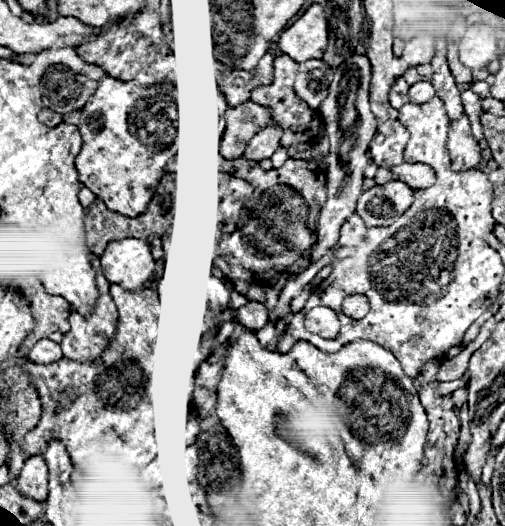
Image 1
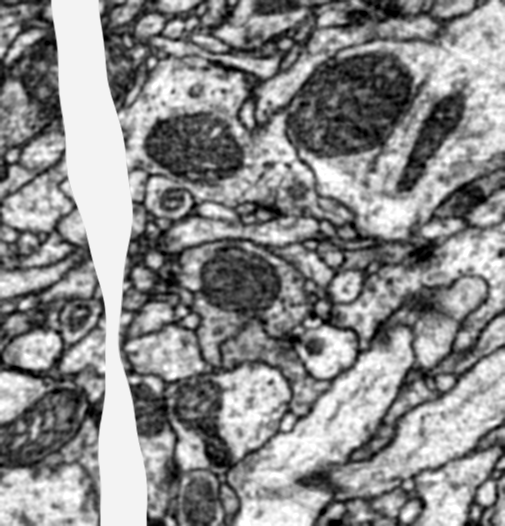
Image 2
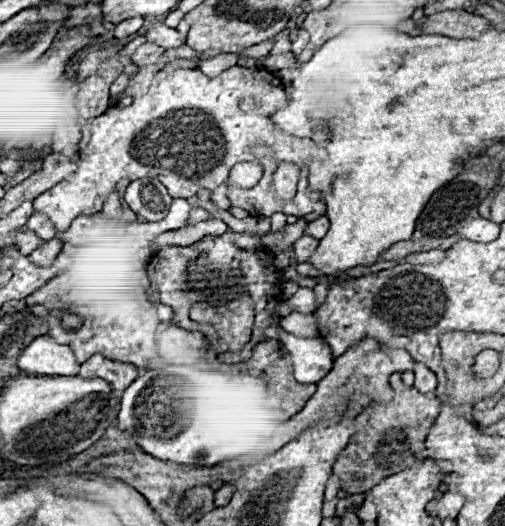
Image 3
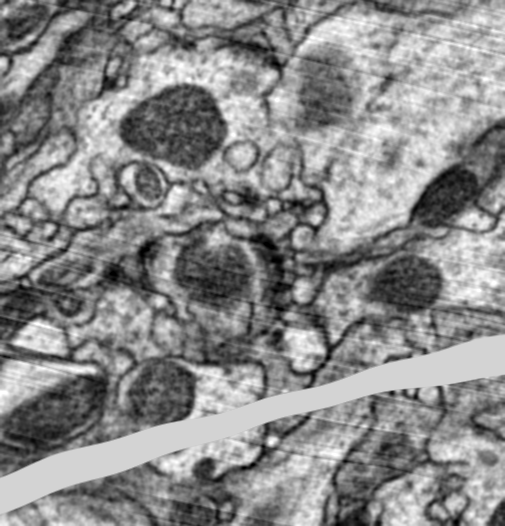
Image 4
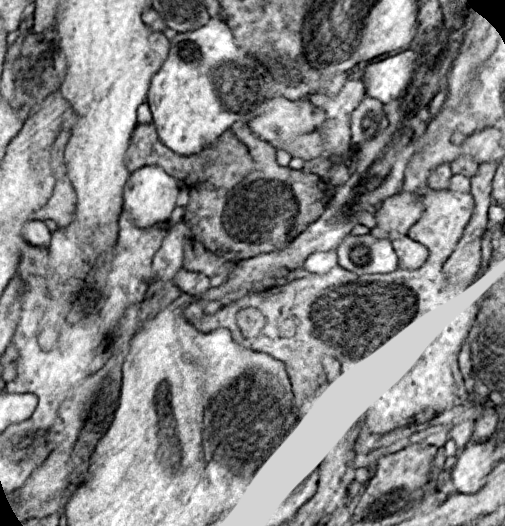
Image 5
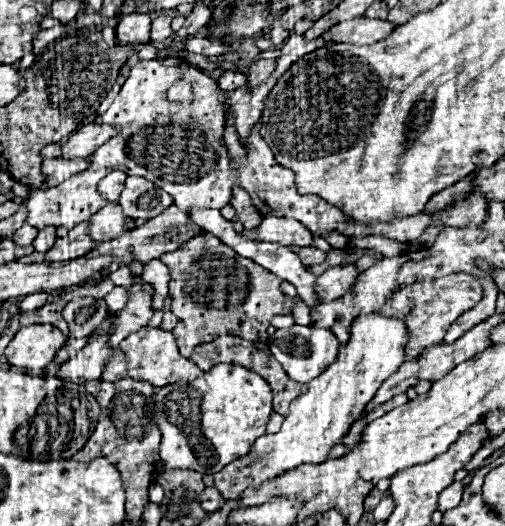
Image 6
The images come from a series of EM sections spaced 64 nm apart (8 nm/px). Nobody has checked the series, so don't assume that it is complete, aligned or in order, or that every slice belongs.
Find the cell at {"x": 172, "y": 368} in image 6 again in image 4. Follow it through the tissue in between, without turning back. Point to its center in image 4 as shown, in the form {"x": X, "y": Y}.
{"x": 141, "y": 349}

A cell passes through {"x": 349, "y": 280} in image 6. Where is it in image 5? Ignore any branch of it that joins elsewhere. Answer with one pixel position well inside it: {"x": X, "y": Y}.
{"x": 167, "y": 259}

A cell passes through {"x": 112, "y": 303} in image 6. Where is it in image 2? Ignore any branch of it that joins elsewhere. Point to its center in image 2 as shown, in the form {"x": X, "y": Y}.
{"x": 131, "y": 300}

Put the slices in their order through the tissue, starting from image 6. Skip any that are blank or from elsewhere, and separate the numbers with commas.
6, 2, 5, 1, 4, 3

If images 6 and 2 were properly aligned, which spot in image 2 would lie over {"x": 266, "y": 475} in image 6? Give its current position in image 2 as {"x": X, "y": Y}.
{"x": 279, "y": 474}

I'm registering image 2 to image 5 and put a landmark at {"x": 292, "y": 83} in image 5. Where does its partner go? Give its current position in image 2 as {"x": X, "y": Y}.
{"x": 141, "y": 388}

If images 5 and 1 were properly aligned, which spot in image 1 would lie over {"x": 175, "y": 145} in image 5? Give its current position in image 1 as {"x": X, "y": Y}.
{"x": 128, "y": 209}

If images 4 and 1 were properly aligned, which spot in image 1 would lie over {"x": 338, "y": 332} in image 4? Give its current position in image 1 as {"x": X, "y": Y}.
{"x": 119, "y": 300}

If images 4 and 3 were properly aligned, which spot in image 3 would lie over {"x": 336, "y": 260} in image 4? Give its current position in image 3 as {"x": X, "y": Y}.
{"x": 340, "y": 272}

